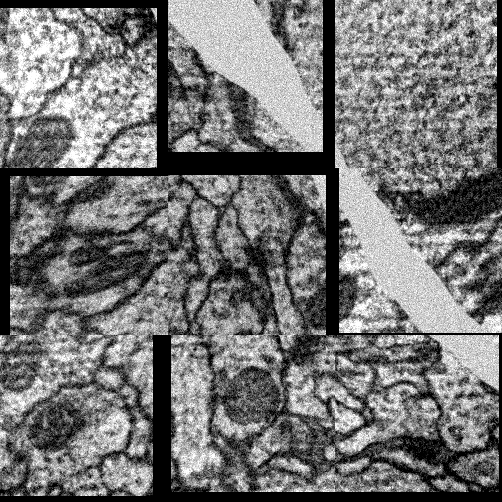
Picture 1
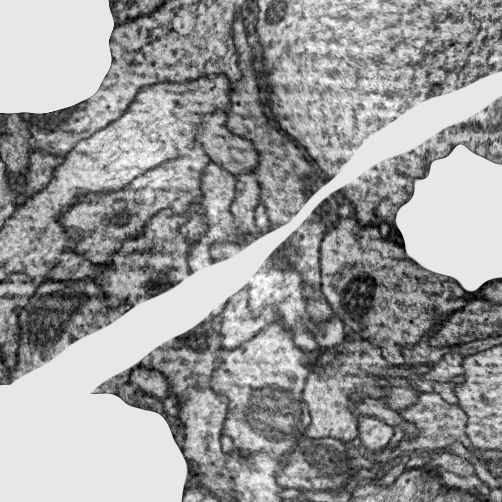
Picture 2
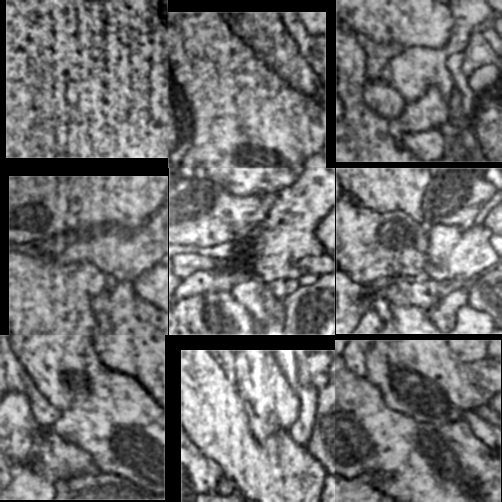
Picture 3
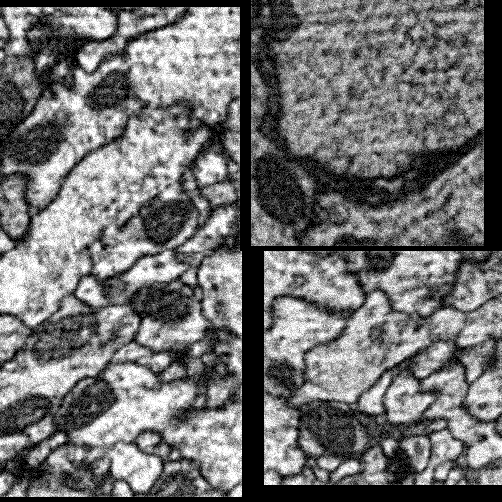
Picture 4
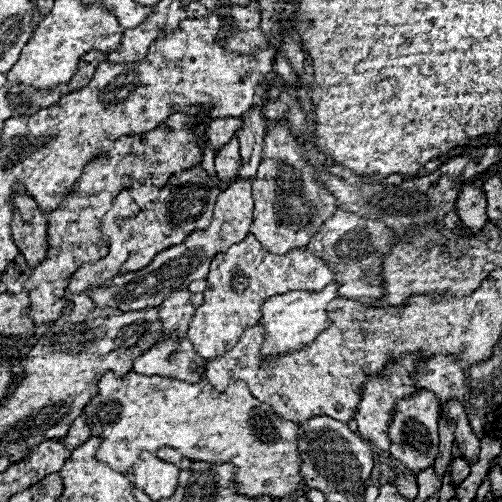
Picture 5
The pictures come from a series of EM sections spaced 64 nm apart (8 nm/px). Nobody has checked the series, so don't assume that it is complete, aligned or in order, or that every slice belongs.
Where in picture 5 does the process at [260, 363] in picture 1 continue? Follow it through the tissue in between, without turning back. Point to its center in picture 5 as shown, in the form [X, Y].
[289, 321]

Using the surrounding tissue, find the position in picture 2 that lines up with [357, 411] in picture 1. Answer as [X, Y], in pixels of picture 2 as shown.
[388, 424]

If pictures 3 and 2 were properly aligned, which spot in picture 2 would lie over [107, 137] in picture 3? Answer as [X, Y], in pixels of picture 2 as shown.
[345, 92]

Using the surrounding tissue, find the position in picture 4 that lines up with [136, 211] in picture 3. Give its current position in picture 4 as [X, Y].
[283, 133]

